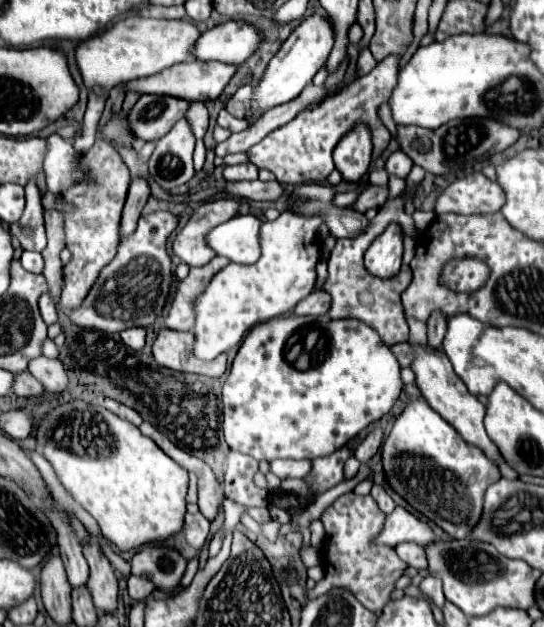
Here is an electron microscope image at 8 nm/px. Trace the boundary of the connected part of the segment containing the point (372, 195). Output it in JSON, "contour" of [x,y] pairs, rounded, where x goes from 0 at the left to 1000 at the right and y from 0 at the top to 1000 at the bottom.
{"contour":[[[682,295],[678,301],[671,301],[656,314],[656,321],[645,327],[645,333],[660,337],[660,340],[671,340],[675,333],[693,333],[693,330],[700,330],[711,321],[711,308],[715,308],[711,298],[689,298],[689,295]]]}

